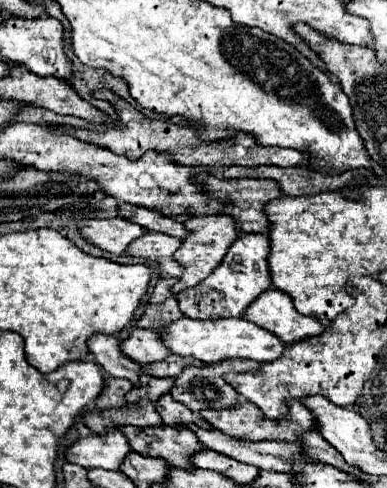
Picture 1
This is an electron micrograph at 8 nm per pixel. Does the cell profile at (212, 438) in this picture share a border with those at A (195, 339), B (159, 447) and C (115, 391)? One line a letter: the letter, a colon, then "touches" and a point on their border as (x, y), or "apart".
A: apart
B: touches (195, 435)
C: apart

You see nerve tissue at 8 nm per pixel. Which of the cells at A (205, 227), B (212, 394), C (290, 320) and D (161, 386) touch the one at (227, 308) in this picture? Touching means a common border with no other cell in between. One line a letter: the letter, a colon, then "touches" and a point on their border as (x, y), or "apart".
A: touches (218, 263)
B: apart
C: touches (255, 300)
D: apart

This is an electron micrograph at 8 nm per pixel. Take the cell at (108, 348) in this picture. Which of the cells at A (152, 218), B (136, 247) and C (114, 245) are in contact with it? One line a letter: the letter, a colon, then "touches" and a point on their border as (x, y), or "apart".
A: apart
B: apart
C: apart

